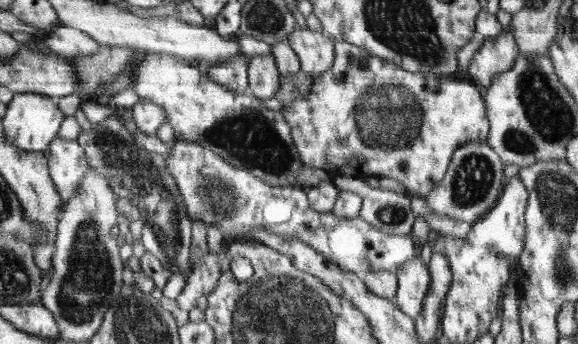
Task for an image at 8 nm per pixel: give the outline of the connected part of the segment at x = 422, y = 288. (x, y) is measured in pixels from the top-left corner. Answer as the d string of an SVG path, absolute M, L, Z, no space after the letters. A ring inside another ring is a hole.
M414 258L396 271L399 288L395 301L397 307L414 319L421 314L424 298L429 293L432 275L421 258Z

